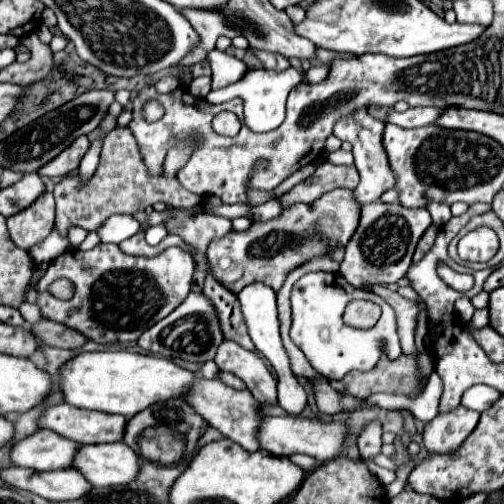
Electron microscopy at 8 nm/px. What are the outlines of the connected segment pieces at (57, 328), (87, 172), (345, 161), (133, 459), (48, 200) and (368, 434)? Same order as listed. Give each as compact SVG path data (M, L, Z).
M41 320L39 324L31 326L31 332L47 346L55 346L55 348L67 348L67 350L77 350L87 342L87 336L83 336L81 332L65 326L65 324L57 324L57 322L49 322L49 320Z
M95 138L87 150L87 154L83 156L81 160L81 166L79 166L79 174L83 180L87 180L89 176L93 176L97 164L99 164L99 154L101 154L101 148L103 148L103 140L101 138Z
M341 148L341 150L337 150L337 152L331 152L331 154L327 156L327 160L333 162L333 164L351 166L351 164L353 164L353 154L351 154L351 152L345 152L345 150Z
M97 444L81 446L73 468L77 468L93 486L119 486L133 482L139 472L139 456L125 444Z
M43 192L31 206L7 218L11 240L25 252L35 244L41 244L53 230L55 200L51 192Z
M379 422L369 424L361 436L359 436L359 450L361 450L361 458L365 458L367 462L371 462L375 456L381 454L381 426Z

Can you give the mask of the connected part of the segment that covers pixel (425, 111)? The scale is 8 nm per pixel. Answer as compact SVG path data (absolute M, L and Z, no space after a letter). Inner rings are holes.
M421 106L421 108L409 108L405 112L389 112L387 122L393 122L397 126L403 128L421 128L421 126L429 126L435 124L437 118L441 116L443 108L435 108L435 106Z

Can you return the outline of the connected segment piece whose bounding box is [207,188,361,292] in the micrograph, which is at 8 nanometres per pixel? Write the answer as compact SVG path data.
M337 188L337 190L325 192L313 204L293 204L289 208L283 208L283 212L277 218L267 220L267 222L255 222L245 232L231 230L221 240L213 240L209 244L207 258L209 258L215 278L221 284L225 284L225 288L229 288L231 292L239 292L243 286L247 286L251 282L263 282L265 286L279 292L291 270L307 264L309 260L313 260L317 256L329 256L337 248L347 246L347 242L351 240L351 236L355 234L355 230L359 226L359 218L361 218L361 204L355 200L353 190Z

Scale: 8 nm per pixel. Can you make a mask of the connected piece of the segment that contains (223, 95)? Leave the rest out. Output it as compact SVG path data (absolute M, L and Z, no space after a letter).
M289 68L285 72L267 72L267 70L253 70L249 72L245 78L241 78L239 82L223 88L223 90L217 90L217 92L209 92L207 94L207 100L213 102L213 104L221 104L221 102L227 102L229 98L241 98L245 102L245 124L255 130L255 132L265 132L265 130L273 130L277 128L283 118L285 118L285 108L287 96L289 92L303 82L303 76L299 70L295 68Z

